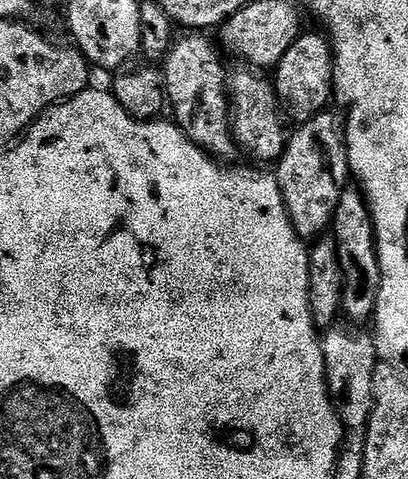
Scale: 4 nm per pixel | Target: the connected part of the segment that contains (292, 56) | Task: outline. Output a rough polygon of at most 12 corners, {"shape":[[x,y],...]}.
{"shape":[[299,35],[274,68],[276,98],[296,125],[333,98],[332,45]]}

